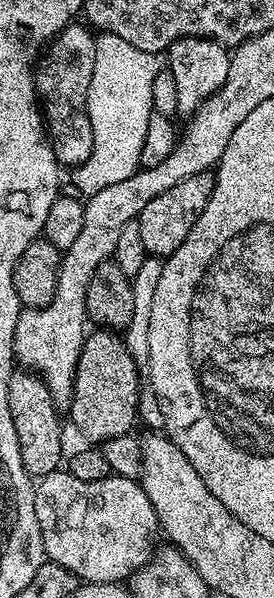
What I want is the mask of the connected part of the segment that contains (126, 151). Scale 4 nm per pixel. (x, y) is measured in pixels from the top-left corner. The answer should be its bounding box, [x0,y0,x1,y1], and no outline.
[73,33,164,197]

